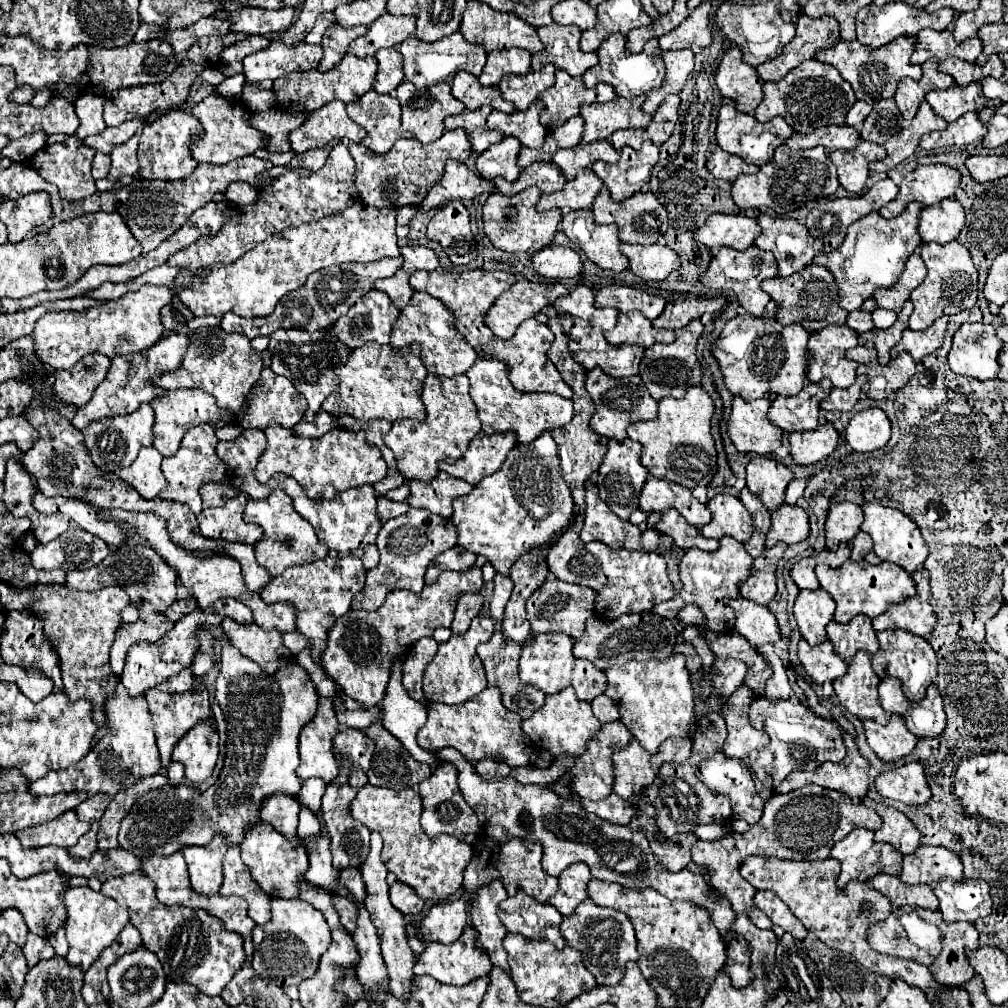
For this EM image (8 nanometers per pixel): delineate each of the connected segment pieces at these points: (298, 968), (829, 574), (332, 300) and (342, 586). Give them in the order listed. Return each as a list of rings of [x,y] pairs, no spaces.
[[[272,900],[272,920],[264,926],[256,926],[252,930],[252,940],[254,970],[264,980],[274,980],[278,986],[298,986],[302,980],[314,976],[320,956],[330,946],[330,928],[322,912],[304,900]]]
[[[846,560],[844,566],[836,570],[826,564],[818,564],[816,578],[820,582],[820,588],[824,588],[836,602],[836,612],[834,612],[836,622],[850,622],[856,614],[876,618],[884,614],[890,604],[900,604],[906,598],[916,594],[910,574],[892,562],[880,562],[878,566],[874,566],[874,564],[868,564],[866,560],[860,560],[860,562]]]
[[[384,258],[378,262],[368,262],[368,264],[340,264],[332,266],[326,270],[318,270],[312,276],[308,276],[306,284],[298,288],[296,292],[288,292],[284,300],[276,306],[276,310],[266,316],[266,318],[242,318],[232,312],[228,312],[222,318],[222,328],[224,332],[236,332],[242,336],[248,336],[250,340],[256,336],[270,336],[278,328],[300,328],[306,332],[316,332],[322,328],[328,328],[332,322],[342,318],[358,298],[362,298],[366,292],[372,290],[372,284],[378,278],[388,278],[392,276],[402,264],[402,258]]]
[[[346,556],[346,558],[334,558],[332,562],[328,560],[316,560],[312,564],[302,564],[302,566],[292,566],[284,574],[272,578],[268,582],[268,588],[262,588],[260,596],[264,602],[274,604],[274,602],[292,602],[298,608],[298,630],[308,636],[312,642],[312,658],[320,662],[320,654],[326,648],[326,638],[328,630],[334,626],[336,618],[340,614],[346,614],[350,610],[350,600],[356,592],[364,588],[366,580],[366,570],[362,566],[362,560],[356,556]]]

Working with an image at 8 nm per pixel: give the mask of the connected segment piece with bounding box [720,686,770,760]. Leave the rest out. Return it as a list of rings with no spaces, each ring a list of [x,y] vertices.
[[[740,686],[722,706],[720,706],[720,714],[726,720],[726,728],[728,728],[728,738],[722,746],[722,752],[726,756],[732,758],[748,758],[748,754],[756,748],[764,748],[768,746],[768,734],[766,732],[758,732],[750,726],[746,710],[750,706],[750,702],[754,700],[754,692],[746,686]]]

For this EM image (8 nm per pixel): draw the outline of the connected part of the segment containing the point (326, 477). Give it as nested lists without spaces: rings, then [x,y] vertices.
[[[272,420],[272,424],[264,428],[264,434],[266,434],[268,446],[254,470],[258,482],[262,484],[268,482],[272,474],[282,472],[286,476],[296,478],[298,484],[306,490],[306,494],[312,500],[330,500],[348,488],[376,484],[386,476],[386,462],[382,460],[378,446],[368,444],[362,430],[352,432],[344,428],[334,428],[326,432],[322,438],[306,440],[306,438],[294,436],[292,430],[286,430],[280,424],[274,424]]]

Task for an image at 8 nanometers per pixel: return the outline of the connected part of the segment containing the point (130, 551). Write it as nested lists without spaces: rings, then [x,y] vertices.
[[[124,544],[120,552],[112,552],[102,564],[96,568],[84,570],[84,572],[66,572],[66,588],[78,590],[78,592],[96,592],[102,590],[102,586],[112,586],[118,584],[120,588],[126,590],[130,600],[140,608],[140,620],[134,624],[124,624],[116,632],[116,640],[110,650],[110,666],[116,676],[122,674],[124,668],[124,658],[128,648],[134,642],[146,640],[146,642],[156,642],[160,640],[166,630],[172,628],[168,618],[164,616],[166,608],[176,600],[176,572],[150,548],[150,546],[140,546],[140,544]]]

